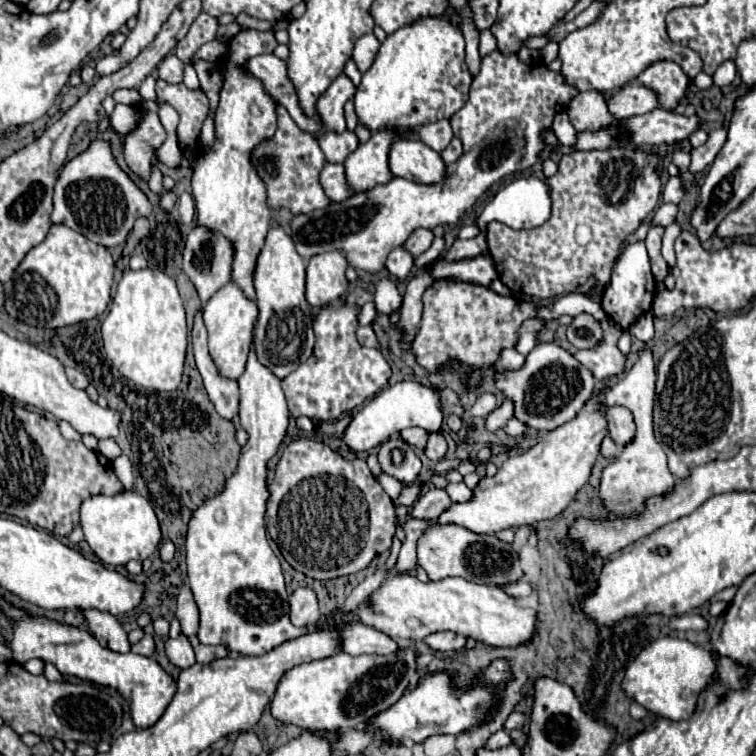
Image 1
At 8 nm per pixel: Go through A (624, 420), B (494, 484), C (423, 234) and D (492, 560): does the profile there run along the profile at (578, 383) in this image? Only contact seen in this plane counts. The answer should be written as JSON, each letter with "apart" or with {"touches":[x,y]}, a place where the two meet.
{"A":"apart","B":{"touches":[573,417]},"C":"apart","D":"apart"}

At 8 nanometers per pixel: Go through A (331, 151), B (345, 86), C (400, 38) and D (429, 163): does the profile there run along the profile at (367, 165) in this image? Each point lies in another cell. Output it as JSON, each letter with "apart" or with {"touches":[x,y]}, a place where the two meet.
{"A":{"touches":[350,152]},"B":"apart","C":{"touches":[379,129]},"D":{"touches":[388,156]}}

